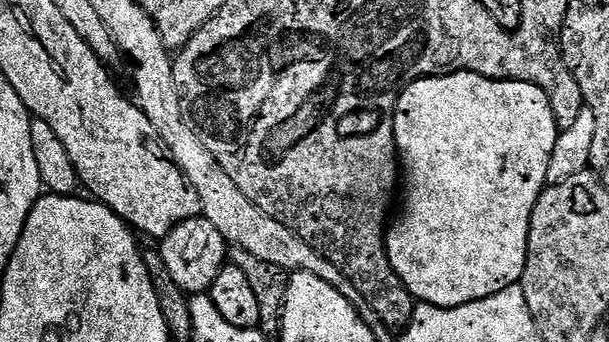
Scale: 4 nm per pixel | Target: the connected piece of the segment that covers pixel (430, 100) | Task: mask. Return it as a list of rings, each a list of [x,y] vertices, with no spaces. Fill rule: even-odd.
[[[455,71],[446,75],[422,76],[413,78],[406,83],[401,96],[397,99],[397,107],[393,113],[393,138],[397,144],[397,154],[400,167],[403,169],[403,192],[405,202],[403,214],[397,221],[392,221],[391,227],[385,234],[385,249],[389,255],[395,274],[404,282],[406,290],[413,295],[414,301],[427,304],[433,308],[458,308],[473,301],[481,301],[491,294],[520,283],[523,270],[526,268],[527,242],[529,241],[531,214],[535,202],[544,192],[547,181],[547,162],[551,158],[551,150],[555,150],[558,120],[549,120],[545,116],[545,108],[541,108],[541,120],[533,120],[537,116],[537,104],[517,104],[525,92],[521,88],[513,88],[515,81],[489,80],[487,77],[469,71]]]

